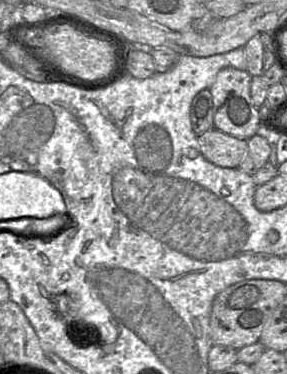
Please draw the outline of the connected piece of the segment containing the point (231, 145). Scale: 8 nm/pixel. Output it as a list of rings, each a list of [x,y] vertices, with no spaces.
[[[214,128],[199,135],[198,143],[204,158],[220,167],[237,168],[247,153],[247,140]]]

